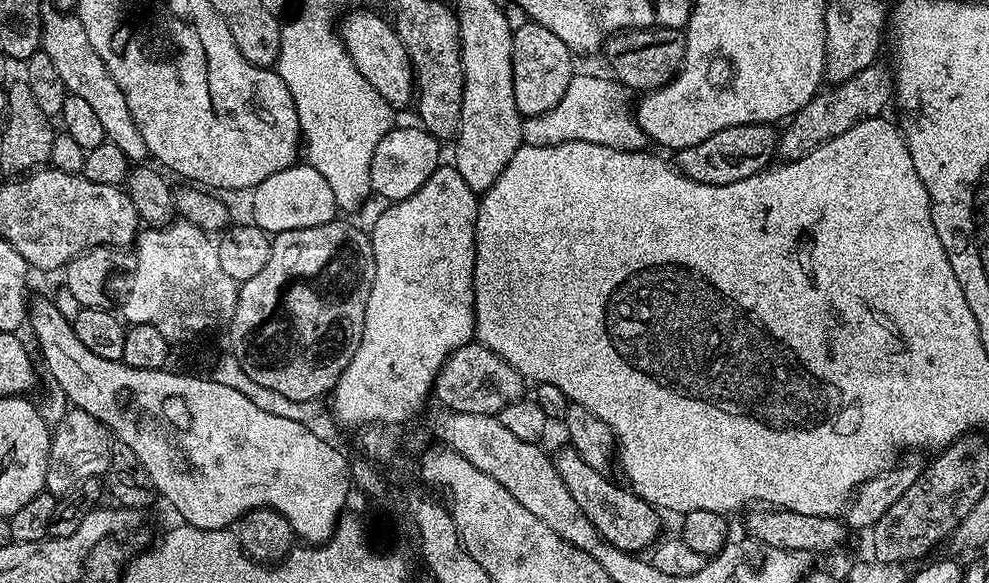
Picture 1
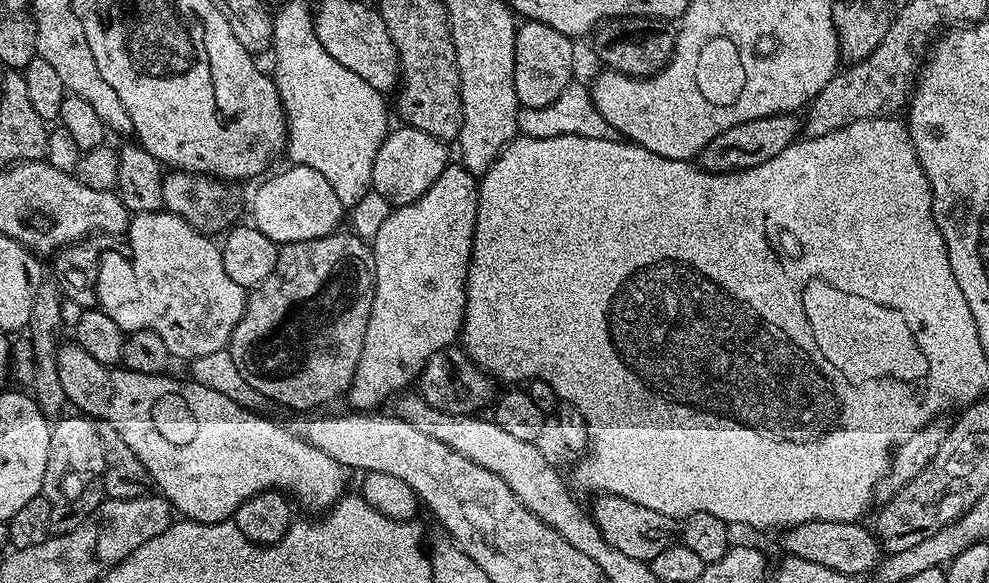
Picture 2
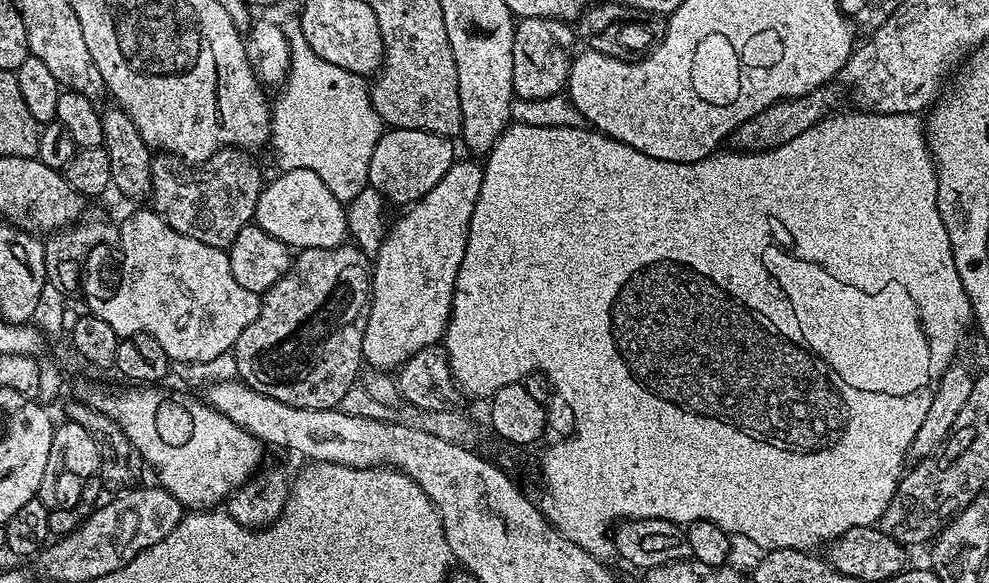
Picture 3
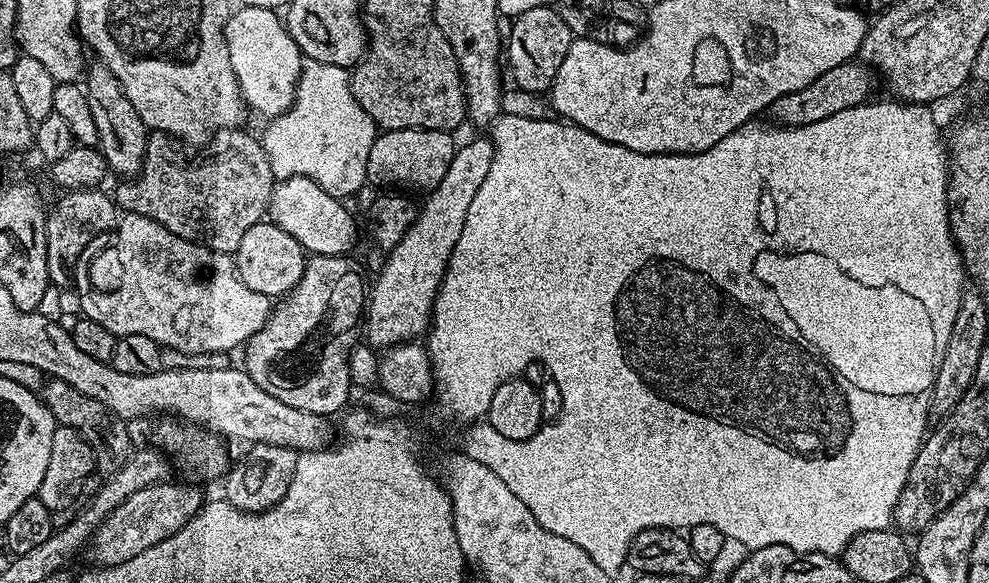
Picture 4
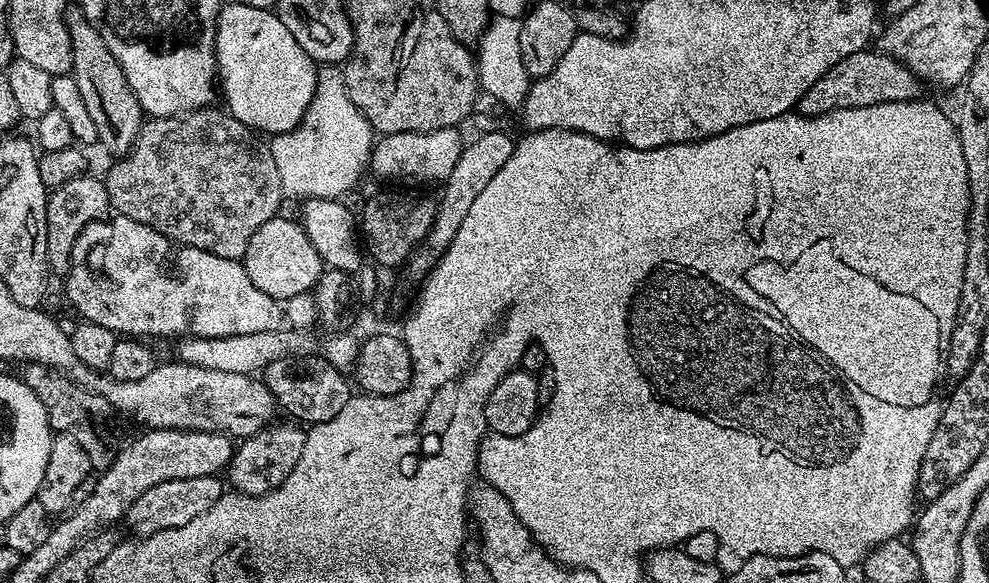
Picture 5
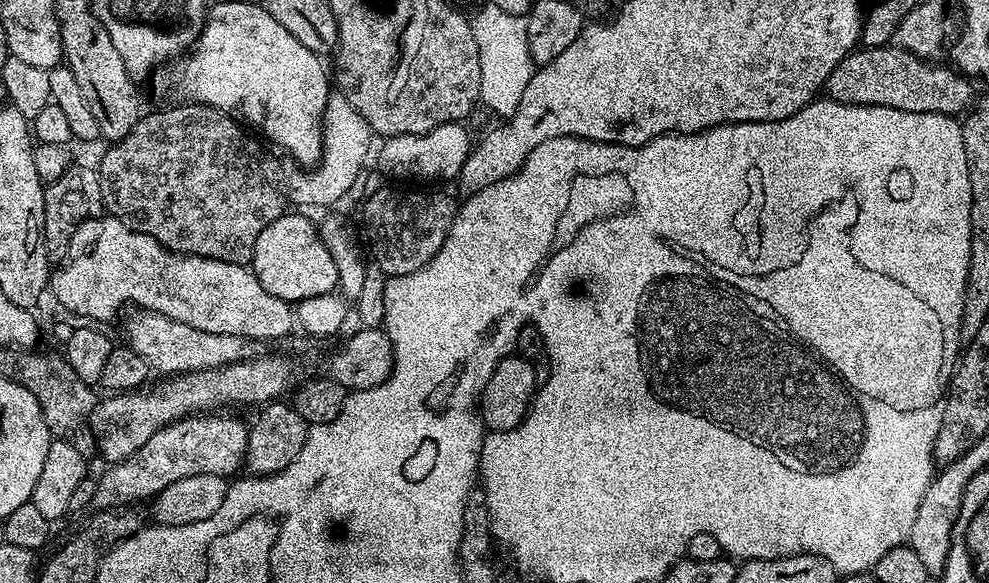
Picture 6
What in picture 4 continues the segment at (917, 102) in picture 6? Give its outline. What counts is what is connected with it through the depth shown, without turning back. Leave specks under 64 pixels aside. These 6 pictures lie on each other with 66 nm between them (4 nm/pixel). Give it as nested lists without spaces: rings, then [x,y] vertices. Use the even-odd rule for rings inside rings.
[[[849,62],[842,66],[834,66],[834,70],[826,70],[810,86],[797,92],[778,98],[767,108],[767,115],[772,115],[771,123],[781,128],[797,128],[810,126],[810,122],[822,122],[822,118],[830,118],[830,114],[838,114],[841,110],[850,110],[854,106],[865,103],[875,86],[878,76],[873,69],[863,62]]]

